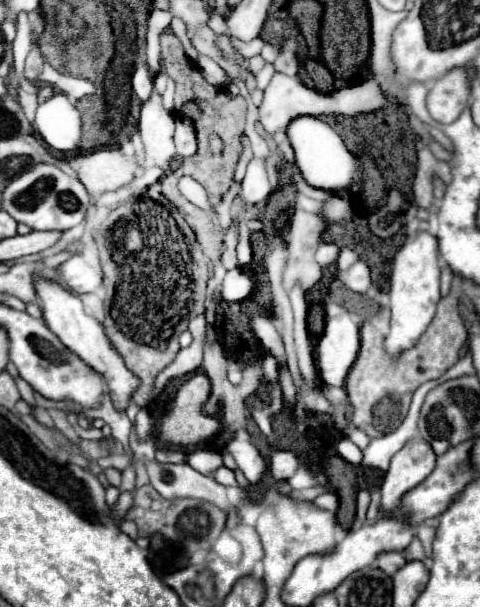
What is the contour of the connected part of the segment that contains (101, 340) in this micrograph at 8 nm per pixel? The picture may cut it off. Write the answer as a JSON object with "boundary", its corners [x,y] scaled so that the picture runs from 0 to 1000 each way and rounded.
{"boundary":[[[83,455],[71,458],[71,471],[75,471],[75,484],[88,498],[88,514],[92,514],[92,527],[96,527],[96,537],[125,557],[125,563],[146,577],[154,580],[171,596],[179,596],[196,613],[204,613],[217,629],[225,633],[225,643],[229,643],[229,656],[233,656],[233,666],[246,679],[263,679],[267,672],[267,662],[275,659],[283,639],[292,636],[292,623],[279,619],[254,586],[246,583],[246,577],[233,570],[229,557],[221,554],[217,540],[208,530],[200,530],[192,521],[183,521],[171,507],[171,498],[158,484],[150,484],[146,478],[129,474],[125,468],[117,465],[104,465],[104,461],[92,461]]]}

